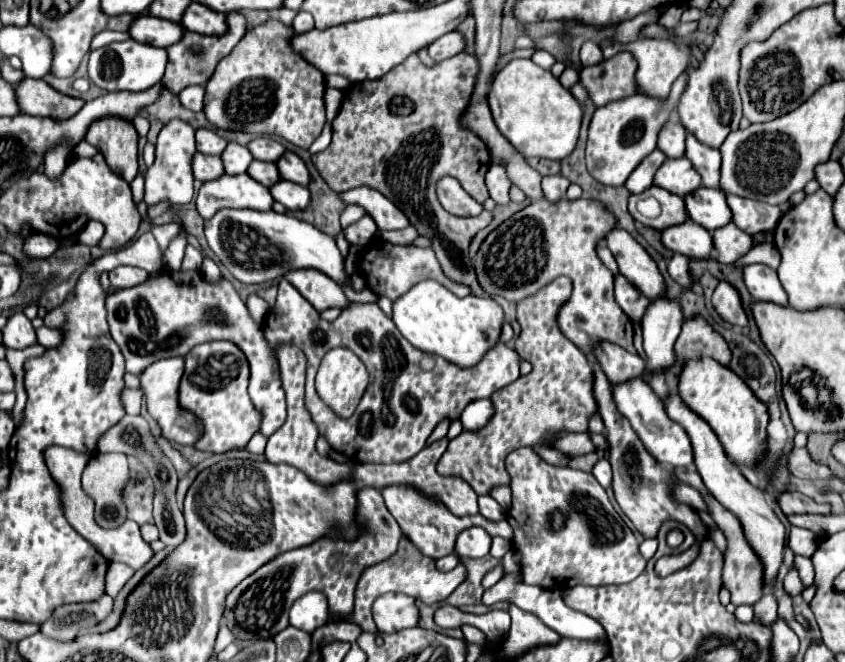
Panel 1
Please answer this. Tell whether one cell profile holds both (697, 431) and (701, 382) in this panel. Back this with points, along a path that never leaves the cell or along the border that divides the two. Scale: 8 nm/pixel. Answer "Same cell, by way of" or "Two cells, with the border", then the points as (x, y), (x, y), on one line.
Two cells, with the border (675, 392), (698, 417), (701, 417), (705, 423), (710, 425), (712, 431), (718, 436), (726, 455), (733, 462), (740, 465)

